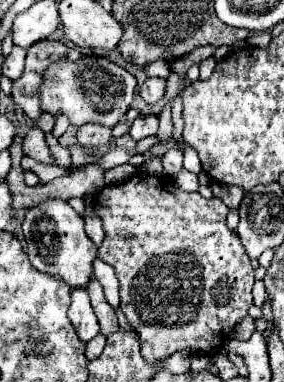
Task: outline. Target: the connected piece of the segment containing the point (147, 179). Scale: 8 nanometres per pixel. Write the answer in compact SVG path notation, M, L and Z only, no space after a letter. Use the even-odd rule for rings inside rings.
M135 174L133 178L119 182L119 184L109 184L103 186L93 202L93 208L97 212L97 216L103 222L103 230L105 230L105 238L103 244L99 246L99 258L107 264L111 264L117 272L117 278L121 282L121 310L127 318L127 322L137 330L139 334L139 342L141 342L141 354L145 354L145 360L149 362L157 362L163 360L171 354L175 354L177 350L189 350L189 352L201 352L201 354L211 354L215 352L219 346L225 346L229 342L229 336L233 334L235 324L239 324L239 320L247 314L249 306L253 304L253 296L251 296L251 288L255 282L255 270L251 266L249 256L243 250L243 244L239 240L239 236L227 228L225 218L229 208L219 200L219 198L203 198L199 192L183 192L181 188L177 188L173 184L173 180L169 176L149 176L149 174Z

